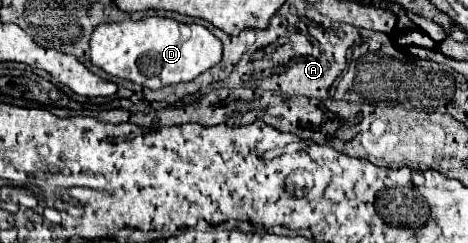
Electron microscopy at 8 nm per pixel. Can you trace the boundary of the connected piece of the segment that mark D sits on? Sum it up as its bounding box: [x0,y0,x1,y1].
[91,17,221,89]

